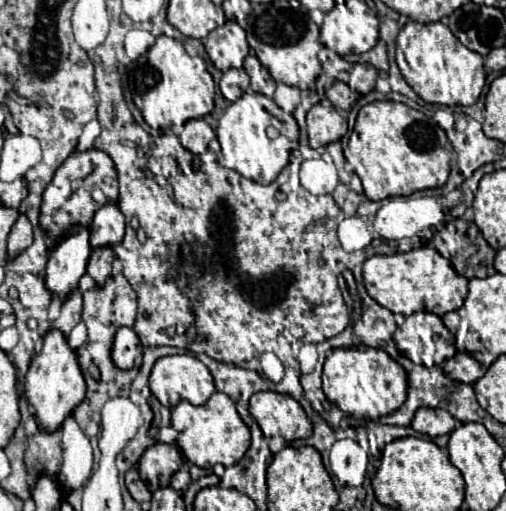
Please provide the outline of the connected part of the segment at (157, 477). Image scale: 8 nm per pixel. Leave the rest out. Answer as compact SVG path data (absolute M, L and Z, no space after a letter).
M155 443L145 449L141 461L139 461L139 473L149 485L151 491L167 487L171 481L171 475L179 471L183 465L183 459L177 451L177 447L167 443Z

